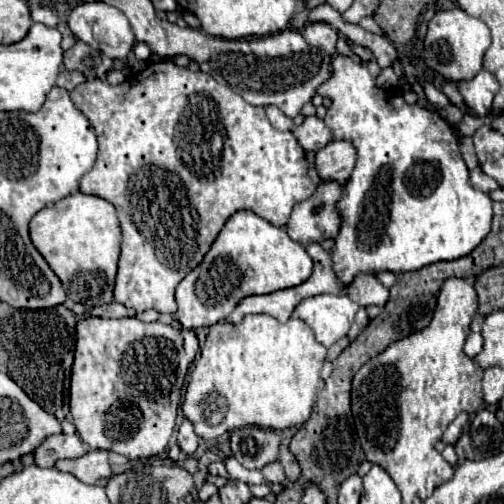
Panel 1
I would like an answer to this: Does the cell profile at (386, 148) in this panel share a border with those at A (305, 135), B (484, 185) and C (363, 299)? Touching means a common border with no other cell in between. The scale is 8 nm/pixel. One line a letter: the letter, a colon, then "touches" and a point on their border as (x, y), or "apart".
A: touches (328, 128)
B: touches (472, 186)
C: touches (361, 274)

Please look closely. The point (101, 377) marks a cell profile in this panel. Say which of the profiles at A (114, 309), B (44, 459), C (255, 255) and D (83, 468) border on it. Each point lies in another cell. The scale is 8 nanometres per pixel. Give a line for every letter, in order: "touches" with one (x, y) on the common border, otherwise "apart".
A: touches (110, 318)
B: touches (81, 440)
C: touches (183, 326)
D: touches (99, 449)

